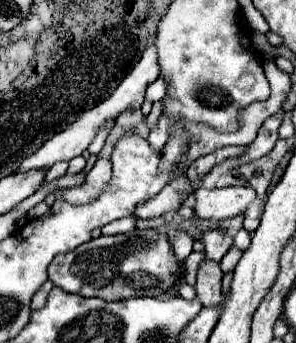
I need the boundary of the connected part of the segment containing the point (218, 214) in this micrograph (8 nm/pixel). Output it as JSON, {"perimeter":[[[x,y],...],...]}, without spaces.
{"perimeter":[[[197,188],[195,192],[195,214],[197,218],[215,218],[225,220],[241,214],[249,202],[255,198],[251,188]]]}

